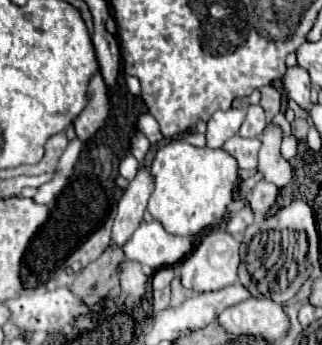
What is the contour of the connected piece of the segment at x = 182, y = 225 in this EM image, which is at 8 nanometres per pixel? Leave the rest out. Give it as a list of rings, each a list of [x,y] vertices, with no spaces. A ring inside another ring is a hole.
[[[181,139],[171,141],[157,151],[151,165],[151,175],[155,177],[155,189],[147,207],[149,213],[159,219],[169,233],[187,237],[197,235],[225,217],[239,177],[235,157],[227,155],[227,151],[209,147],[199,149]]]

